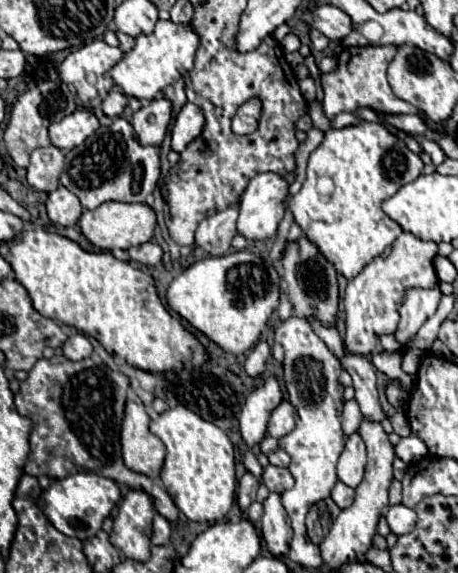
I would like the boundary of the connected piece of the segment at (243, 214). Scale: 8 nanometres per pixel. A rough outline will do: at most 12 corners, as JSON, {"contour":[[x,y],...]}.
{"contour":[[261,173],[239,201],[237,233],[263,241],[283,219],[287,183]]}

